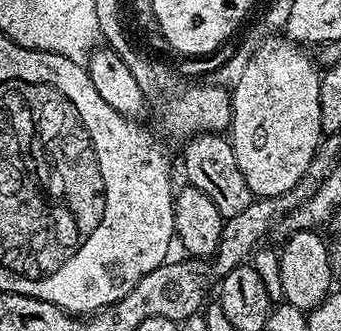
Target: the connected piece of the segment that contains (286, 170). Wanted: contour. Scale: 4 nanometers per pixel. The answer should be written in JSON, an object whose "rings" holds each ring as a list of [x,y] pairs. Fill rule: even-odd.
{"rings":[[[272,36],[257,49],[255,55],[249,60],[247,69],[242,75],[242,79],[230,91],[231,98],[231,123],[229,127],[229,141],[233,152],[237,156],[237,168],[241,168],[241,176],[245,176],[245,184],[249,184],[252,195],[255,198],[272,198],[273,196],[281,196],[285,192],[289,192],[299,183],[307,174],[309,164],[315,158],[315,152],[319,148],[319,143],[323,141],[325,135],[321,128],[321,77],[320,67],[317,65],[316,59],[306,54],[304,47],[298,42],[292,42],[286,36]]]}

